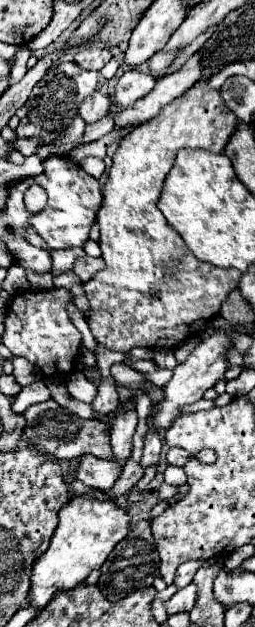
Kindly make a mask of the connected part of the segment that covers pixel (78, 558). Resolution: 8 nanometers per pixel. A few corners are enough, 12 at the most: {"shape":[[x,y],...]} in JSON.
{"shape":[[75,496],[37,558],[29,604],[43,608],[99,570],[129,534],[111,498]]}

